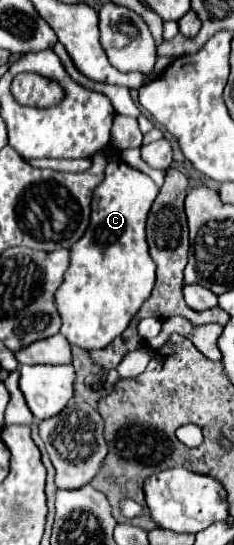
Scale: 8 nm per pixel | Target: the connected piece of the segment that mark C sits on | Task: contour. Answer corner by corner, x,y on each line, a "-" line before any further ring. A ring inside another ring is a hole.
112,156
102,184
94,190
92,216
86,234
70,248
72,262
56,292
62,334
84,350
98,350
120,336
140,306
148,300
156,266
146,244
146,214
158,196
158,186
146,174

